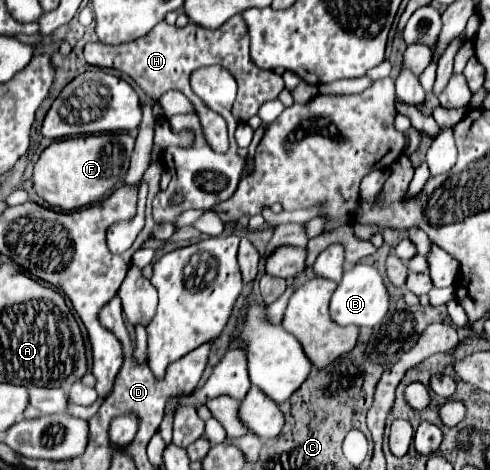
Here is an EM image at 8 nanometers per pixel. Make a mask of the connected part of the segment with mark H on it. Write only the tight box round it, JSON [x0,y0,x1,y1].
[85,17,283,153]

